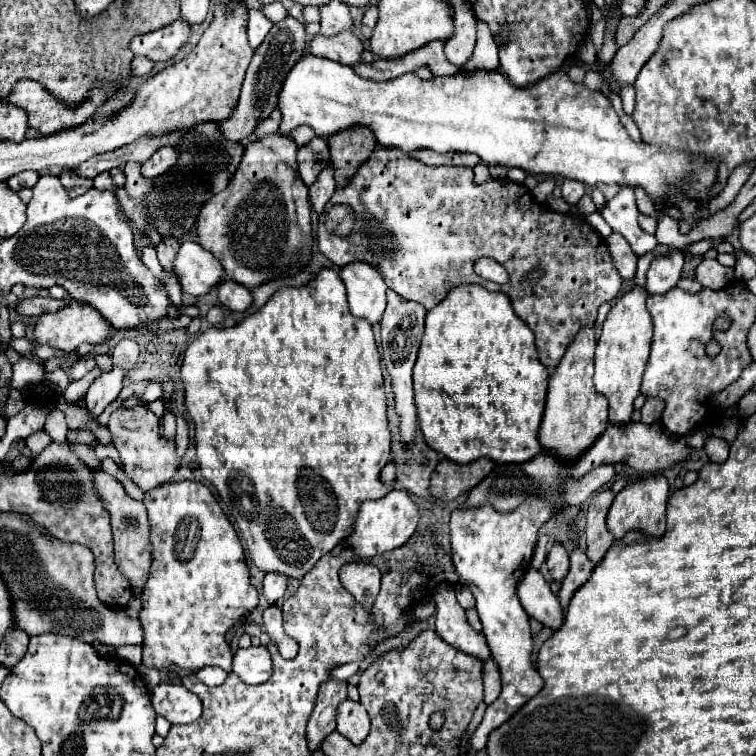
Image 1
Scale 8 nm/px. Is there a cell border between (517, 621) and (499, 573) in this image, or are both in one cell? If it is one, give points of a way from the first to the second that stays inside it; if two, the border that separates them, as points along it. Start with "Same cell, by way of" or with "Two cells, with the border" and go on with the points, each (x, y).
Same cell, by way of (517, 620), (507, 607)

